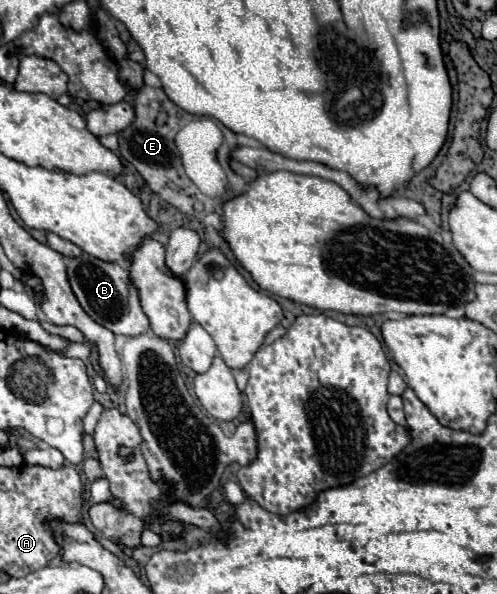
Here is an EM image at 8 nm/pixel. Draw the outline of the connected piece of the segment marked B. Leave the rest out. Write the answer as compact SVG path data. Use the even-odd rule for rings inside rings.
M71 258L67 260L67 276L69 284L73 288L75 298L79 300L81 308L101 326L109 328L115 336L139 336L149 328L149 320L143 314L141 306L135 302L129 302L129 296L135 294L135 288L129 280L129 272L115 264L115 262L103 262L97 258Z

